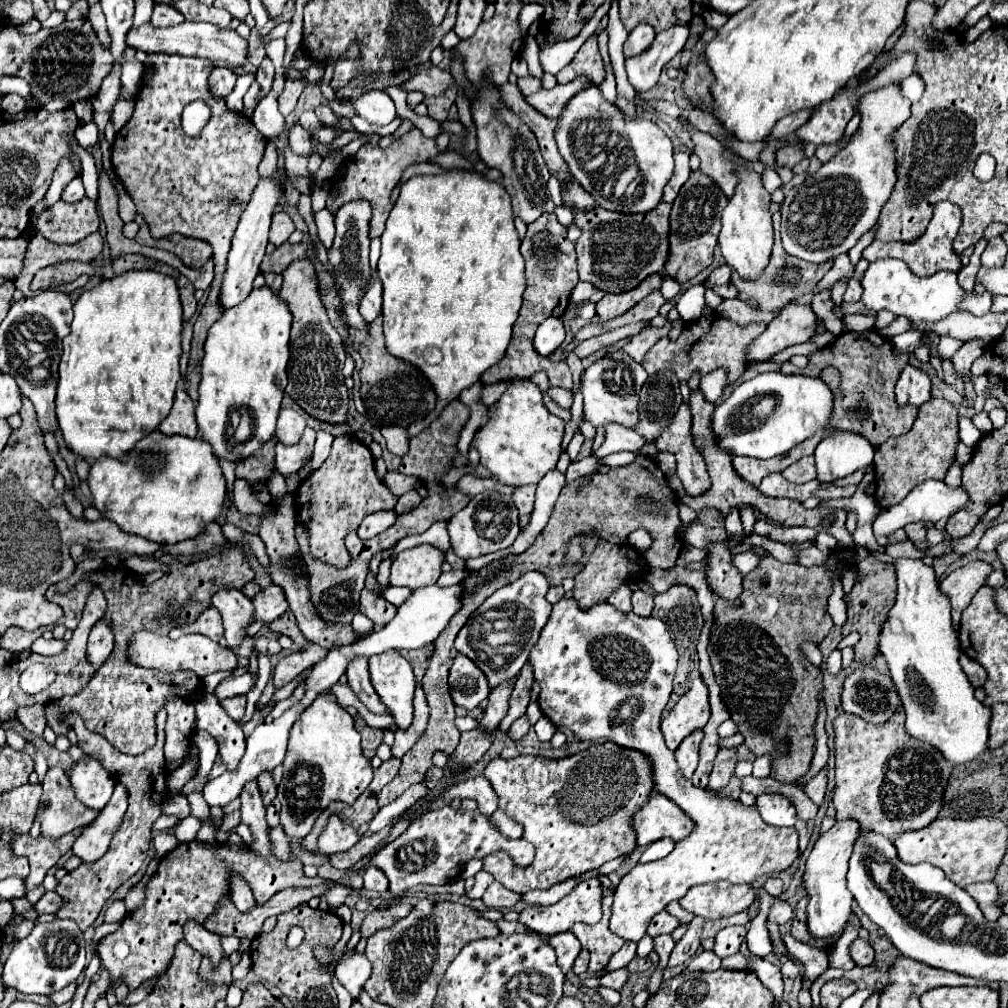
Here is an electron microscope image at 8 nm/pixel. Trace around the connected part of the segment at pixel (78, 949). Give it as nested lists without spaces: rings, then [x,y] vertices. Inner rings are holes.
[[[55,914],[38,916],[38,921],[30,936],[14,944],[2,972],[2,984],[16,988],[24,994],[54,994],[64,986],[76,982],[86,970],[86,950],[82,930],[72,920],[55,920]],[[50,922],[50,924],[42,924]]]

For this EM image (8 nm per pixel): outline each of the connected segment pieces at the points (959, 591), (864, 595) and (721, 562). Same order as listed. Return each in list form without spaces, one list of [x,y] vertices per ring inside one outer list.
[[[976,560],[976,562],[968,562],[966,566],[950,572],[942,582],[940,582],[940,590],[950,598],[952,602],[952,622],[954,628],[958,628],[960,622],[960,614],[962,610],[970,604],[972,596],[976,590],[980,590],[986,584],[988,574],[994,568],[988,562]]]
[[[872,556],[860,560],[858,568],[860,568],[860,572],[864,572],[864,580],[856,580],[850,594],[844,596],[848,620],[842,626],[842,636],[848,636],[850,632],[858,632],[860,642],[854,646],[856,662],[872,662],[874,656],[878,654],[880,628],[884,626],[888,612],[896,600],[896,574],[894,574],[894,566],[890,562],[880,562]]]
[[[716,542],[708,546],[708,584],[714,594],[736,602],[742,592],[742,574],[732,566],[732,554],[726,542]]]

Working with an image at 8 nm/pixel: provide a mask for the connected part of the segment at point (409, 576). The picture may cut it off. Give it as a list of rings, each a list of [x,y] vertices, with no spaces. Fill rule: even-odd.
[[[420,544],[416,548],[404,550],[396,556],[392,564],[390,584],[408,586],[412,590],[432,586],[442,574],[442,564],[446,562],[446,552],[432,544]]]

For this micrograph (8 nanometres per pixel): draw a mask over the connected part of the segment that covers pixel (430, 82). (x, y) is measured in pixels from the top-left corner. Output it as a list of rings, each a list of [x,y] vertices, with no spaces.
[[[432,66],[432,68],[426,68],[426,70],[418,70],[400,88],[404,92],[408,92],[408,90],[420,90],[420,92],[424,92],[428,96],[440,96],[440,94],[444,94],[444,90],[452,82],[454,82],[454,78],[452,78],[450,72],[444,72],[444,70],[436,68],[436,66]]]

